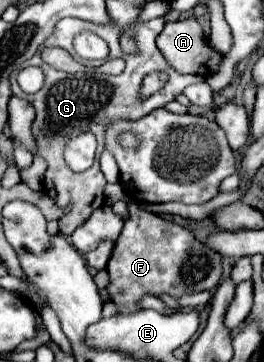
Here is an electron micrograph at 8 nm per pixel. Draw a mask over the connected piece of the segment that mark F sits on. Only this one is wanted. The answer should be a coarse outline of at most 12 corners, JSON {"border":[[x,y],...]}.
{"border":[[120,182],[107,204],[129,217],[115,242],[109,298],[121,314],[143,296],[213,290],[221,254],[143,210]]}

